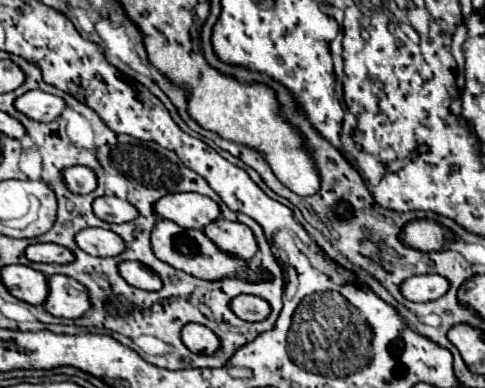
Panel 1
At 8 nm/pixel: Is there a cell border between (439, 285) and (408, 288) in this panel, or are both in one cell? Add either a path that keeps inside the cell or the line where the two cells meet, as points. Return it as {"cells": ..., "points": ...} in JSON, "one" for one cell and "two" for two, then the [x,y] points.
{"cells":"one","points":[[438,284]]}

